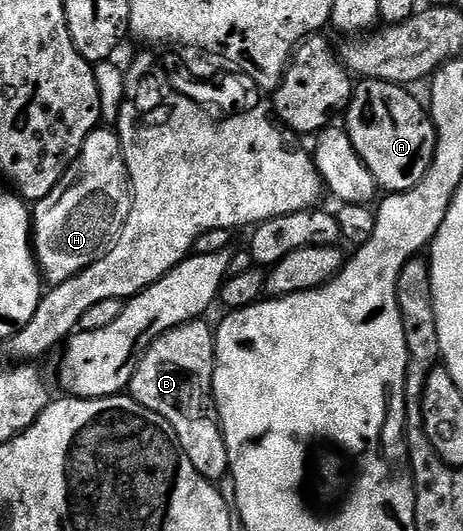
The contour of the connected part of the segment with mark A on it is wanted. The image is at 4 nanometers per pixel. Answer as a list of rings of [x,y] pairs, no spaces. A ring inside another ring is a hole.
[[[367,78],[359,81],[354,87],[354,93],[350,95],[350,105],[344,111],[344,128],[352,140],[352,148],[364,160],[368,172],[378,181],[383,191],[399,194],[410,190],[420,180],[424,180],[424,172],[434,159],[434,149],[438,141],[434,131],[434,121],[431,120],[427,107],[414,94],[409,94],[405,85],[397,82],[385,82],[375,78]]]

